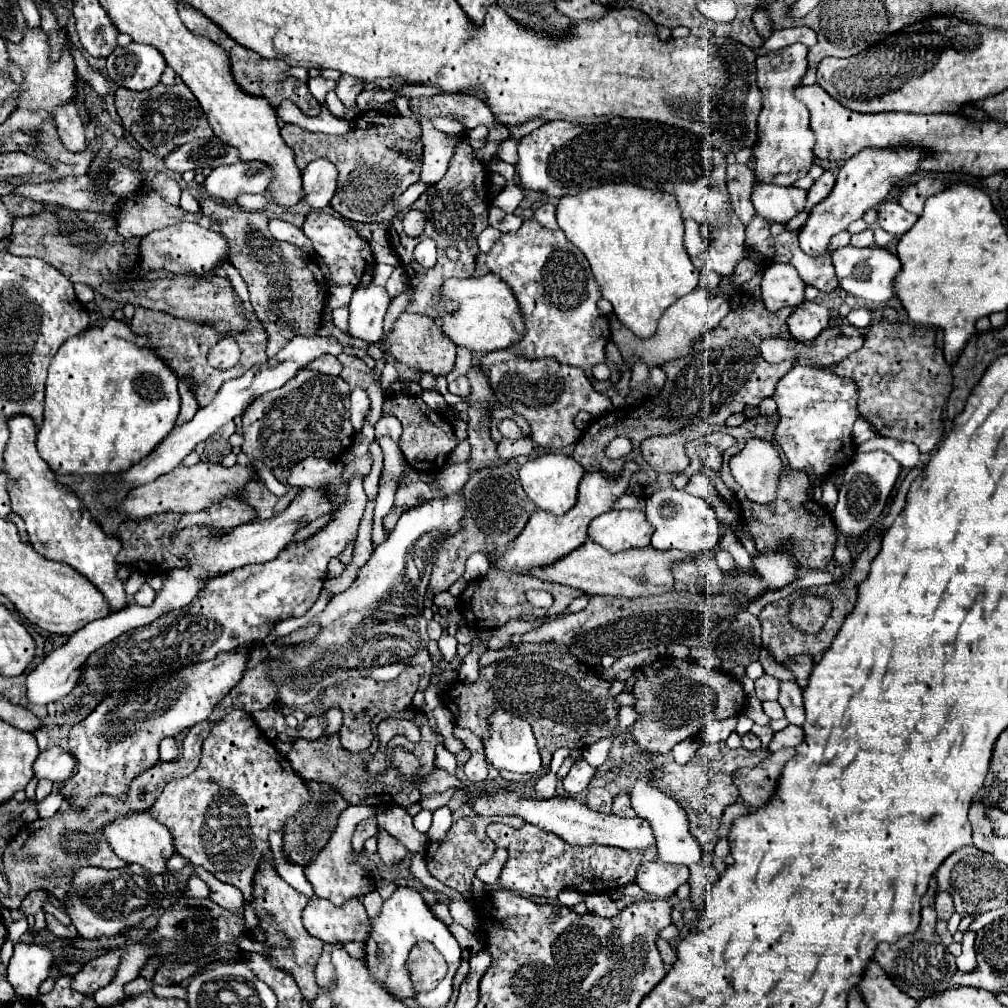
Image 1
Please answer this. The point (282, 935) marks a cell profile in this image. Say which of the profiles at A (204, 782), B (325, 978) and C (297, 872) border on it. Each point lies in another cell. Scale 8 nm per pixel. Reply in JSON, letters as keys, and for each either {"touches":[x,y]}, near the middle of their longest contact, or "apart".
{"A":{"touches":[254,874]},"B":{"touches":[314,971]},"C":{"touches":[288,882]}}

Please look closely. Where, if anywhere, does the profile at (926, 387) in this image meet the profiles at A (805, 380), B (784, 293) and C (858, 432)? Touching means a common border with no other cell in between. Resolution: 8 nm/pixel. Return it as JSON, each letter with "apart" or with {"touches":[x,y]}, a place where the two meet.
{"A":{"touches":[847,378]},"B":"apart","C":{"touches":[870,423]}}

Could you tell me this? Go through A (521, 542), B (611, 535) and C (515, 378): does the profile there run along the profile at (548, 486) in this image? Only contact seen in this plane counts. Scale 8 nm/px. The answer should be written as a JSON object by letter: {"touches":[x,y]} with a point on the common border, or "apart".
{"A":{"touches":[571,507]},"B":"apart","C":{"touches":[555,449]}}

